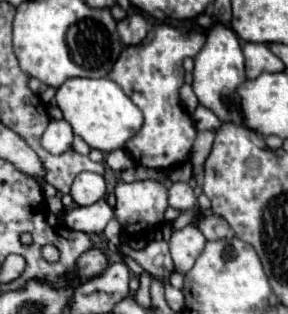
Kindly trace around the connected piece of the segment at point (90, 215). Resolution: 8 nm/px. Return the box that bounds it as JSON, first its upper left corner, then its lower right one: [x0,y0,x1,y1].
[60,199,114,233]

